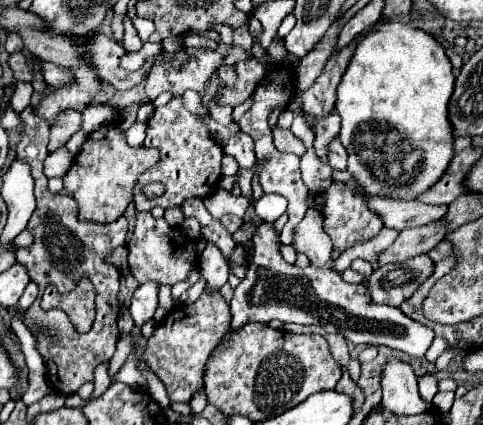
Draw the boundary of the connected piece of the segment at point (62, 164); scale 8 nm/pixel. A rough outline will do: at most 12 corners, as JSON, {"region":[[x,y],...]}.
{"region":[[62,147],[44,161],[47,178],[64,177],[74,155]]}

